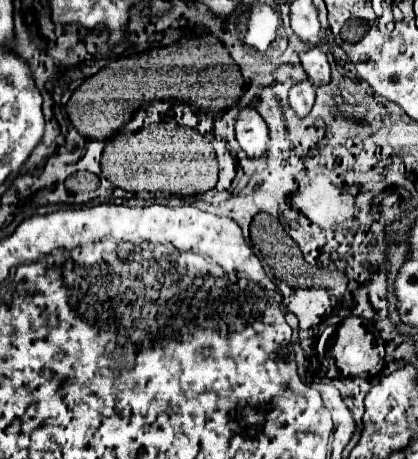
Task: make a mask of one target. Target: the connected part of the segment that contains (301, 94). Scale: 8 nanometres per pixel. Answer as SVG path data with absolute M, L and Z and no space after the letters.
M303 80L289 90L289 106L295 110L299 118L305 118L311 112L313 102L315 102L315 88L309 80Z

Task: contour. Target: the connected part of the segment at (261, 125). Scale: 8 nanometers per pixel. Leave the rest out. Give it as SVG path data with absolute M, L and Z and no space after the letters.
M251 108L241 110L239 120L235 124L235 134L237 134L241 148L245 150L249 158L261 158L267 154L269 140L271 140L269 128L255 110Z

